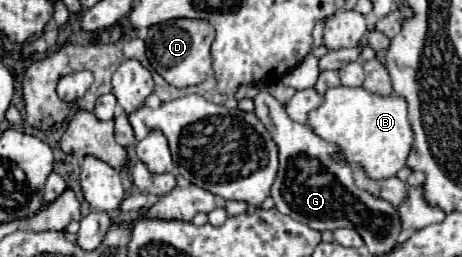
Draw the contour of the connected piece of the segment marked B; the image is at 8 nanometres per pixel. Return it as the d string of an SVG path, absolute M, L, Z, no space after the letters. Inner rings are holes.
M336 86L326 90L324 102L308 114L306 126L310 126L310 130L322 140L340 146L340 152L334 154L338 162L364 168L372 180L396 176L396 172L404 168L406 156L412 148L406 100L400 96L376 96L364 88Z

